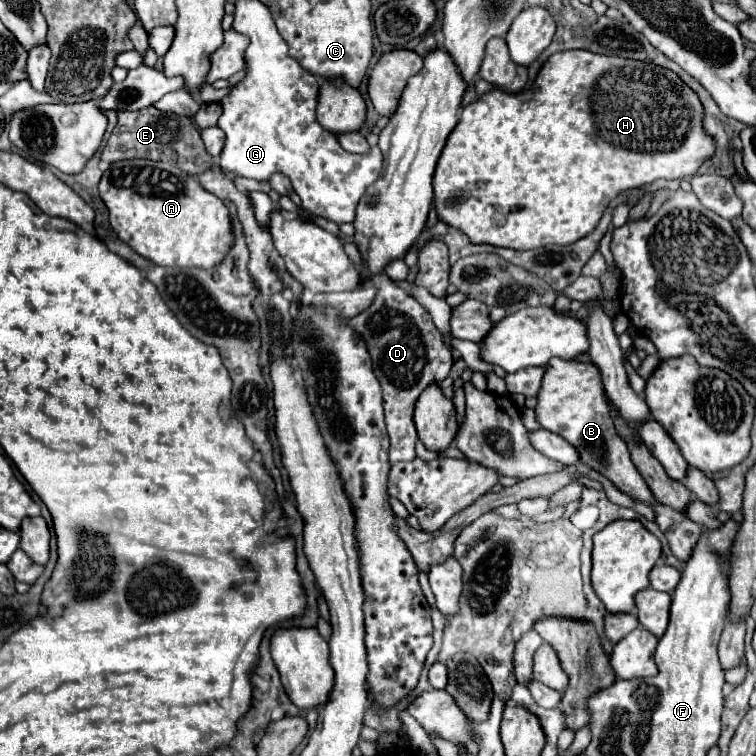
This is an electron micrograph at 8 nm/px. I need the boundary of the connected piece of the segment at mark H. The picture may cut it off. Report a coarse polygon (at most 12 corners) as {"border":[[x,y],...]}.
{"border":[[561,51],[461,111],[435,209],[571,245],[715,155],[653,63]]}

